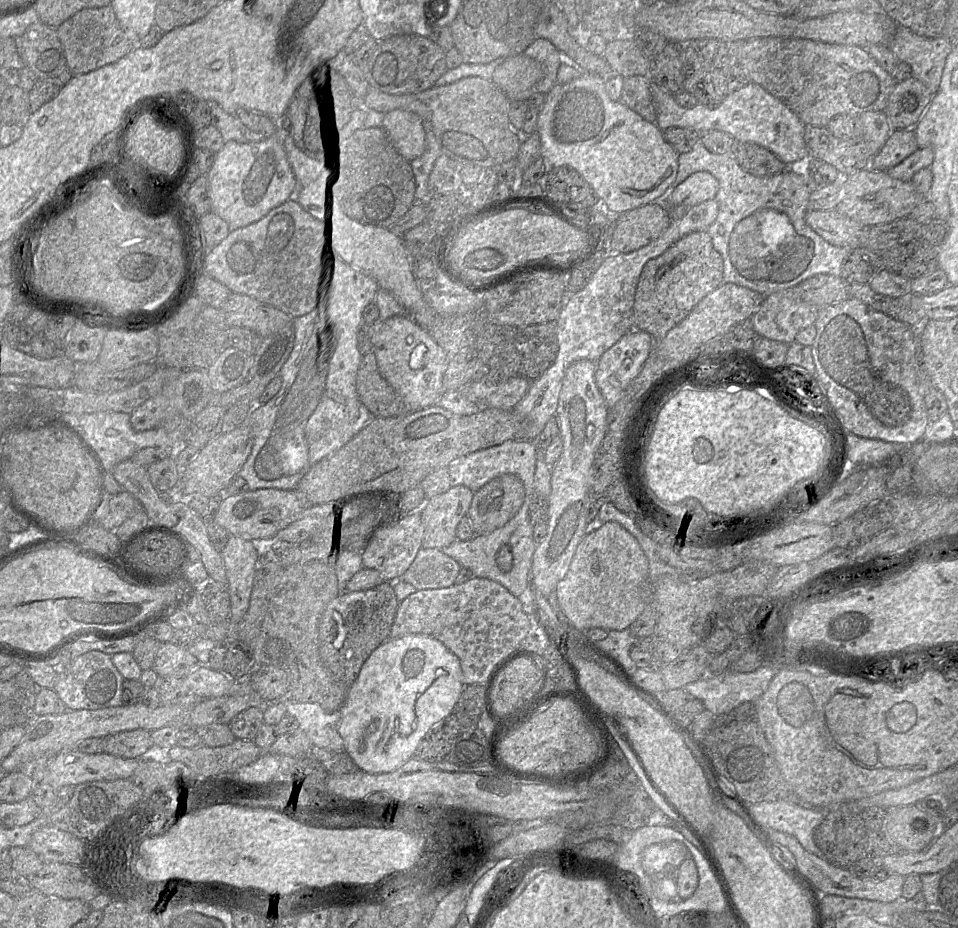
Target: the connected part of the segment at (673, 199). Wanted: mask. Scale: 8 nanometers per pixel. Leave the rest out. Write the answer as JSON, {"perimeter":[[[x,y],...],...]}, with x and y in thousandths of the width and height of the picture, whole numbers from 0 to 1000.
{"perimeter":[[[737,184],[725,185],[703,204],[695,222],[715,221],[720,224],[745,214],[749,204],[749,194],[743,188]]]}

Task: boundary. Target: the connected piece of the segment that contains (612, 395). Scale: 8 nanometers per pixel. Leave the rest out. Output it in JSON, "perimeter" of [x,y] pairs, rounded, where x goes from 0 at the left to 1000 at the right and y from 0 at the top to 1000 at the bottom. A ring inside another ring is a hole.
{"perimeter":[[[661,355],[649,362],[622,390],[621,412],[635,441],[652,426],[659,411],[666,405],[671,393],[683,379],[683,372],[684,366],[676,358]]]}

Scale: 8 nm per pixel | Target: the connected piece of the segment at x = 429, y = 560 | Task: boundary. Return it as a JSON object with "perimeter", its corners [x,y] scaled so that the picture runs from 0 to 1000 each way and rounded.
{"perimeter":[[[439,591],[420,620],[434,636],[467,634],[475,629],[481,609],[462,593]]]}

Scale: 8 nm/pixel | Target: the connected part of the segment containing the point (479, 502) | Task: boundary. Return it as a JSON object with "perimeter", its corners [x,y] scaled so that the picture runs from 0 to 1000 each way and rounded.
{"perimeter":[[[537,511],[517,514],[495,531],[487,553],[497,577],[525,568],[541,552],[548,539],[548,527]]]}

